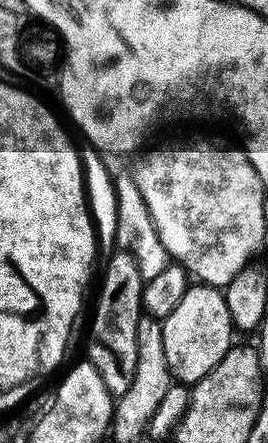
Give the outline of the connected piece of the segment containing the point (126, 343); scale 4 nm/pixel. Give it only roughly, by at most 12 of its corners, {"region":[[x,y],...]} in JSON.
{"region":[[114,252],[85,357],[115,398],[136,376],[144,279]]}

